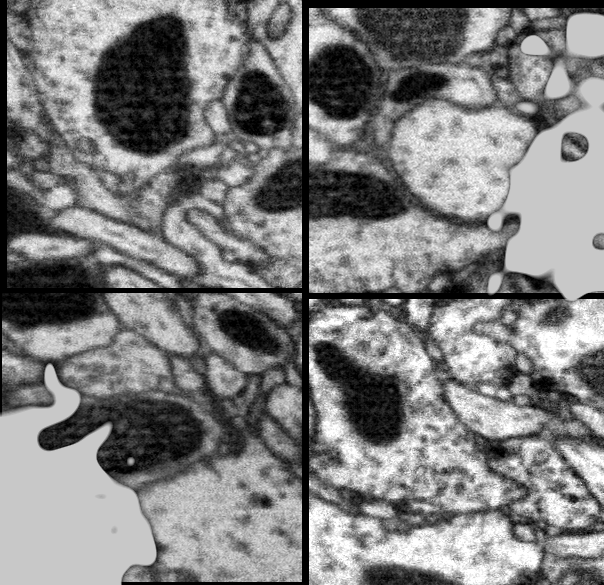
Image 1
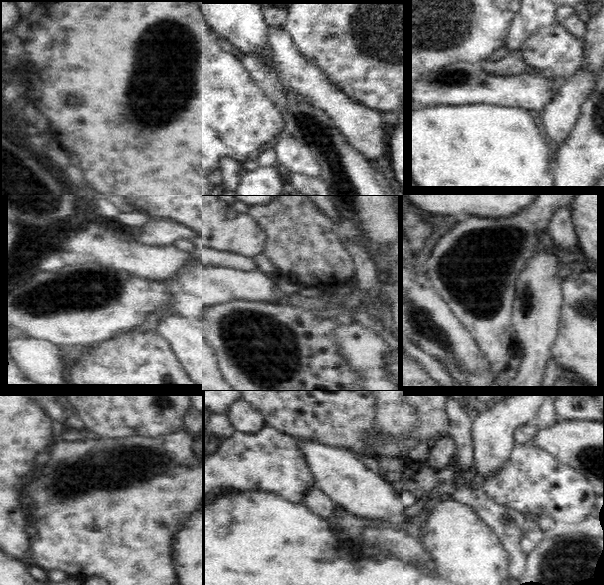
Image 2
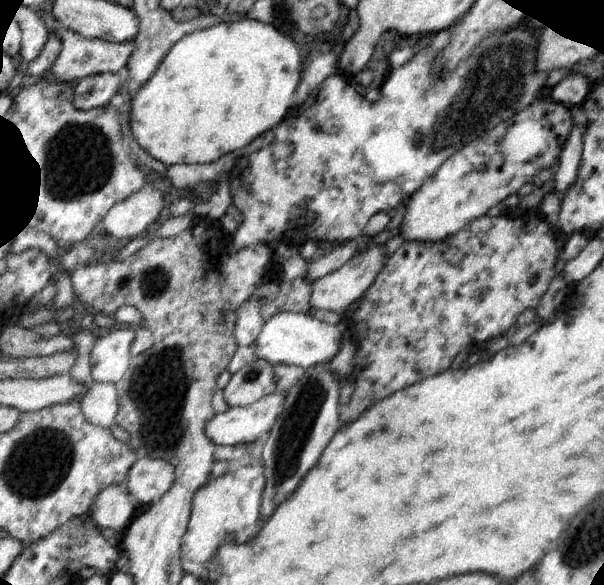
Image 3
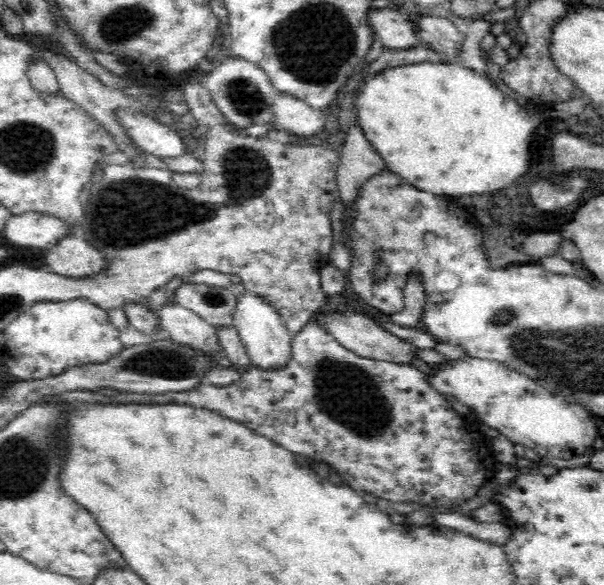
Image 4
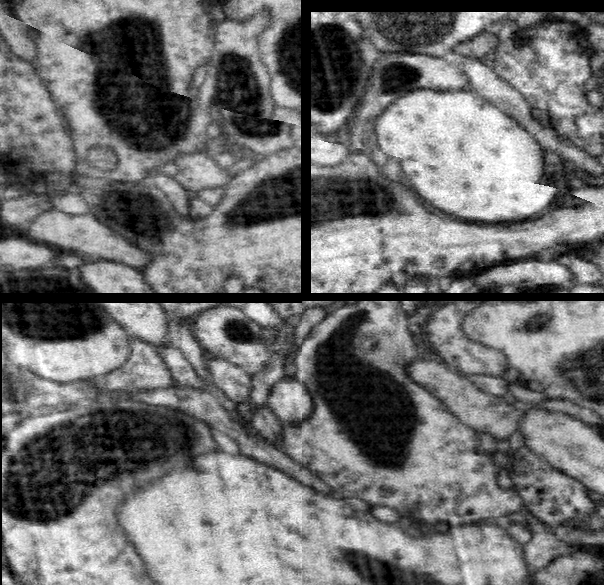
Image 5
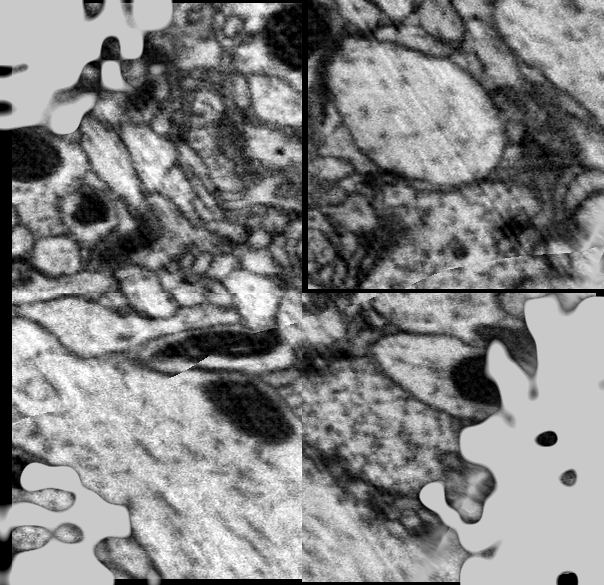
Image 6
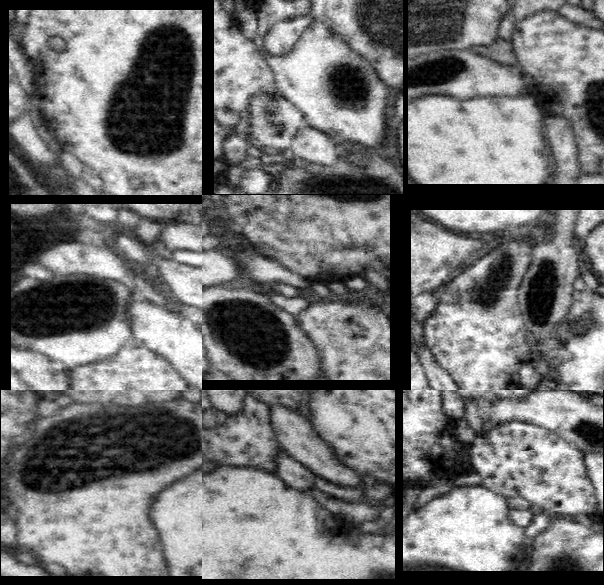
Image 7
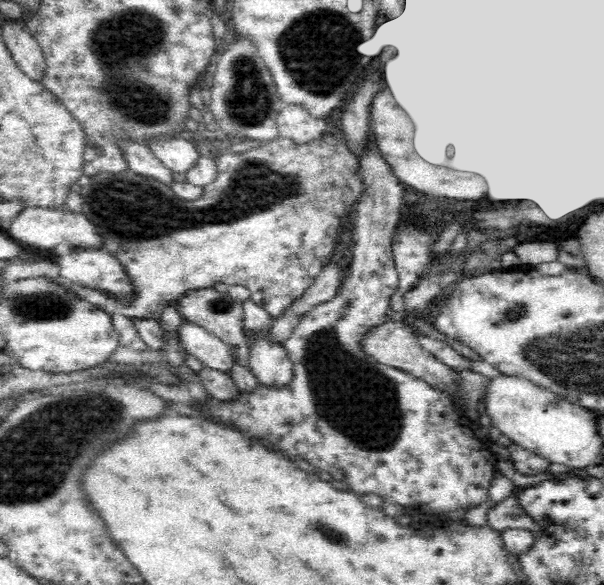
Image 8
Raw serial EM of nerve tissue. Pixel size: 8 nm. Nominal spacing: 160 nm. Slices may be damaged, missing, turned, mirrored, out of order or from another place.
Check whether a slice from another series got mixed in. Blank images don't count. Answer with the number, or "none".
none

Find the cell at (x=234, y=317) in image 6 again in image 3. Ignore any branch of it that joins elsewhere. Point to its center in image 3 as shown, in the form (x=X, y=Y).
(x=225, y=510)

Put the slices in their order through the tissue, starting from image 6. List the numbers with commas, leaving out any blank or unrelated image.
6, 3, 4, 8, 5, 1, 7, 2

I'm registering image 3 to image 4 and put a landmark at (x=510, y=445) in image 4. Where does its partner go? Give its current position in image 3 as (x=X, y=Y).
(x=536, y=185)

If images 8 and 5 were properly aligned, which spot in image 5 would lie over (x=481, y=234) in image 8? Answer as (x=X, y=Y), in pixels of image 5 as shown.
(x=500, y=249)

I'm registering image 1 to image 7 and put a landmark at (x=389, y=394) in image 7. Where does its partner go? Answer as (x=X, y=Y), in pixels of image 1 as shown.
(x=405, y=406)

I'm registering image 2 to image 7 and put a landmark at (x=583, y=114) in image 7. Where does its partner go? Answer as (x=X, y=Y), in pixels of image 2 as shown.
(x=587, y=116)

